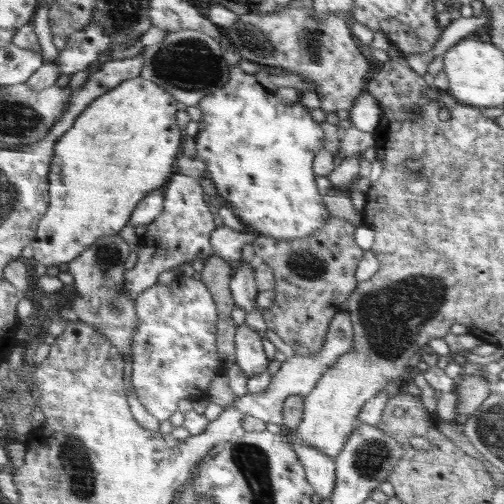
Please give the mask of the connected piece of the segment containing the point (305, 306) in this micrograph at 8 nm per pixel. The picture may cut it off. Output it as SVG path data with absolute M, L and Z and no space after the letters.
M329 214L327 224L324 225L322 229L317 230L312 236L296 238L291 241L280 241L280 239L260 236L257 237L251 245L255 250L255 256L258 258L258 262L267 264L273 270L273 277L275 278L275 287L273 288L273 291L275 292L274 302L268 306L268 309L261 313L267 328L272 330L272 332L276 332L288 346L292 346L295 354L298 356L310 356L311 354L318 352L323 348L331 321L334 320L336 314L338 314L338 306L349 297L348 294L350 294L350 292L354 293L357 289L356 284L358 284L358 282L354 280L354 270L356 270L356 266L358 266L358 262L360 262L360 258L362 258L364 252L362 252L362 250L356 246L356 242L354 242L354 226L352 226L349 221L346 221L346 219L340 219L339 217L334 217Z

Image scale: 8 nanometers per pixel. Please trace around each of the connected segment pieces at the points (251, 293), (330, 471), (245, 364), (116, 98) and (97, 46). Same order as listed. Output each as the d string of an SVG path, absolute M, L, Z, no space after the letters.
M241 260L233 263L233 266L235 266L234 276L230 279L229 287L235 305L242 308L245 314L259 310L256 302L259 290L255 281L255 269Z
M295 431L290 436L290 442L298 452L299 462L303 463L307 470L308 483L316 488L316 494L322 499L329 499L336 485L335 460L304 444Z
M249 325L236 326L234 346L235 363L247 377L254 377L255 374L266 370L268 358L266 358L264 350L260 348L260 336Z
M137 76L124 81L122 85L116 86L113 90L108 91L107 94L102 95L102 97L96 98L96 101L93 101L87 109L84 109L80 116L77 116L72 128L55 142L55 156L51 162L49 174L50 208L47 209L46 216L40 220L38 230L36 230L38 233L35 241L31 243L34 253L33 258L37 263L49 267L51 265L59 265L62 262L69 263L74 261L75 258L86 252L87 248L98 238L120 232L130 222L132 213L139 202L148 193L154 192L156 189L162 189L162 184L172 174L172 164L174 164L174 160L178 156L178 150L180 150L180 144L182 144L182 132L180 132L180 127L176 122L176 104L178 102L179 100L176 100L175 96L172 96L165 88L160 87L158 83L150 82L148 79Z
M90 22L80 32L72 34L66 46L59 51L55 60L59 68L59 76L86 70L98 58L104 58L105 53L112 49L113 40L106 34L102 26Z

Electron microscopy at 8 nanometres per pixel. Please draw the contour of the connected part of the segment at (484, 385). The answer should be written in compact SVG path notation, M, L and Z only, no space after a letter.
M484 373L463 376L457 392L456 414L471 415L488 398L492 386L487 383L486 376Z

